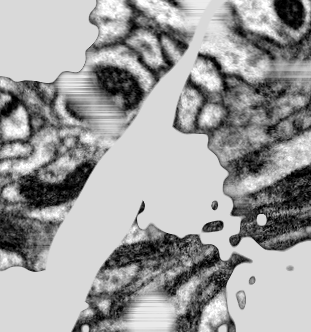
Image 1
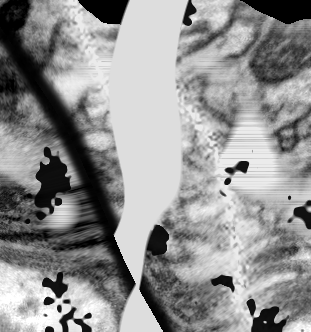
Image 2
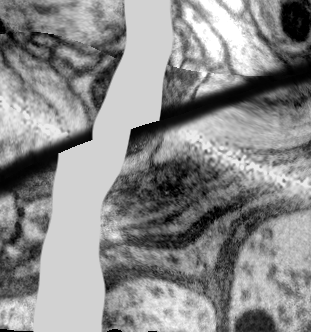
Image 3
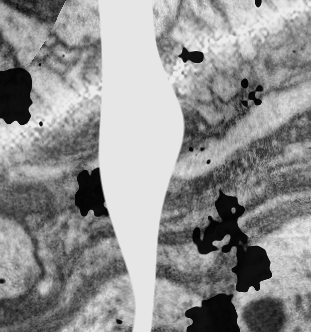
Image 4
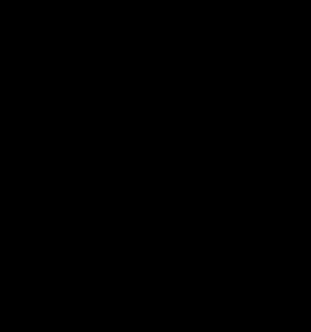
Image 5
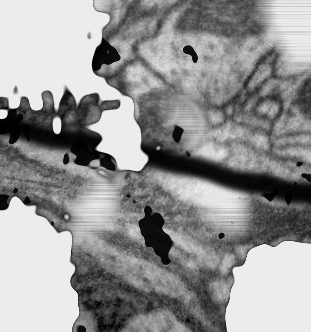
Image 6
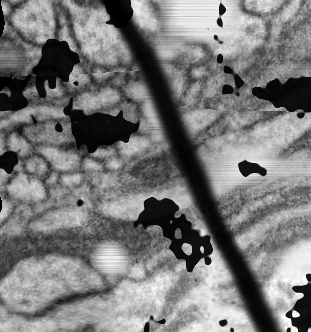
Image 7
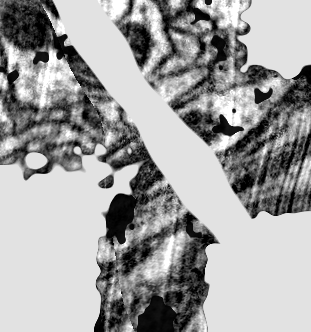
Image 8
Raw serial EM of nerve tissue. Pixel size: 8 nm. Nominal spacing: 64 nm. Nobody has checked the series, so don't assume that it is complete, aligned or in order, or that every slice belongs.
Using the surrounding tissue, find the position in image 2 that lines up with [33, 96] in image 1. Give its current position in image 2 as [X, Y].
[289, 163]

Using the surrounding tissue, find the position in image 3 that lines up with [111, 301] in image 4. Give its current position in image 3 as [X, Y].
[156, 304]

